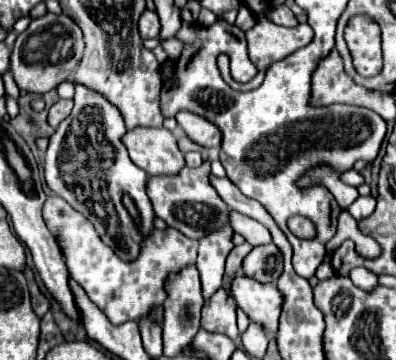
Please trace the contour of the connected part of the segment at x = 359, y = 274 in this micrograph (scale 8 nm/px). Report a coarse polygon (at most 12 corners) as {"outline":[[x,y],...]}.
{"outline":[[353,269],[351,281],[359,289],[375,289],[377,275],[367,269]]}

